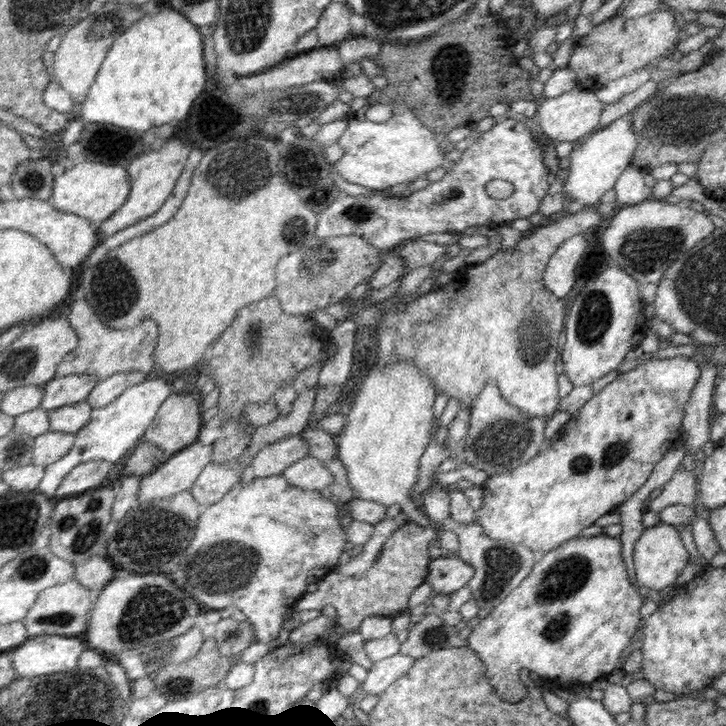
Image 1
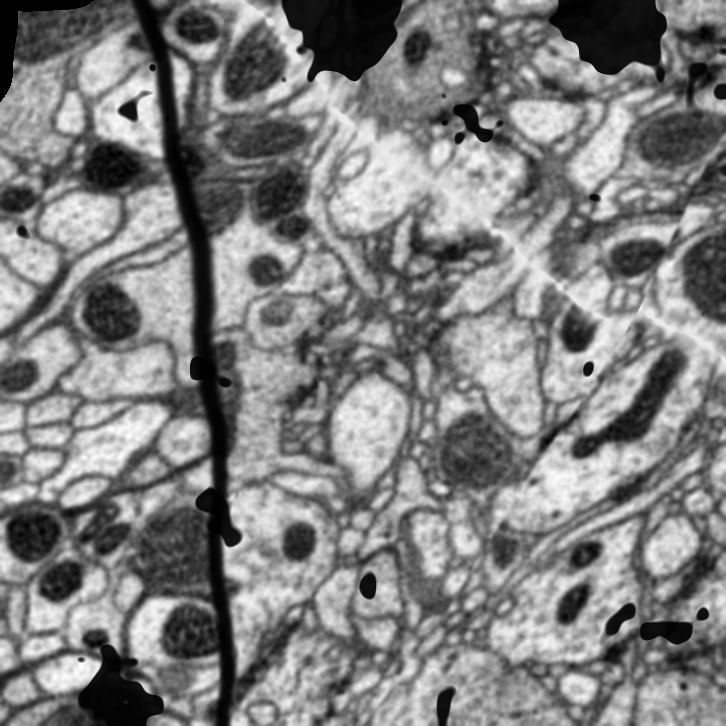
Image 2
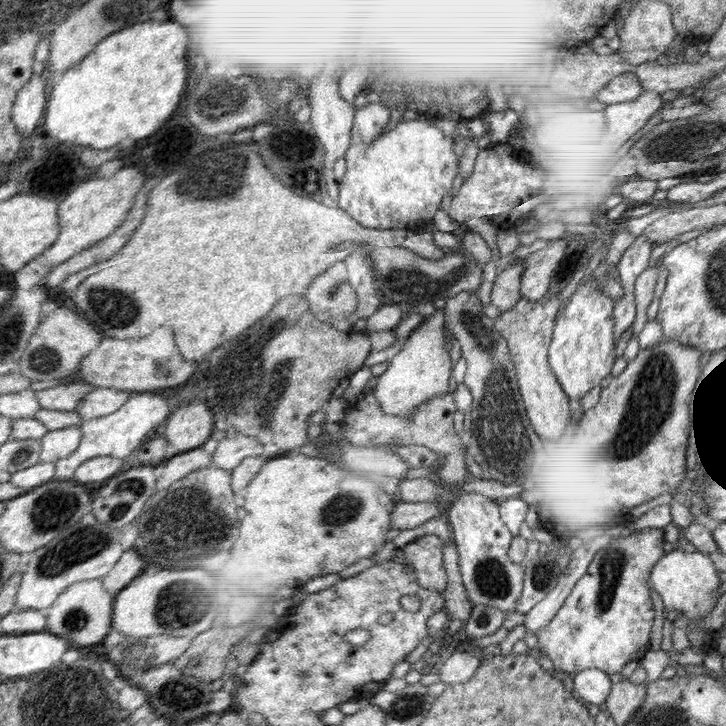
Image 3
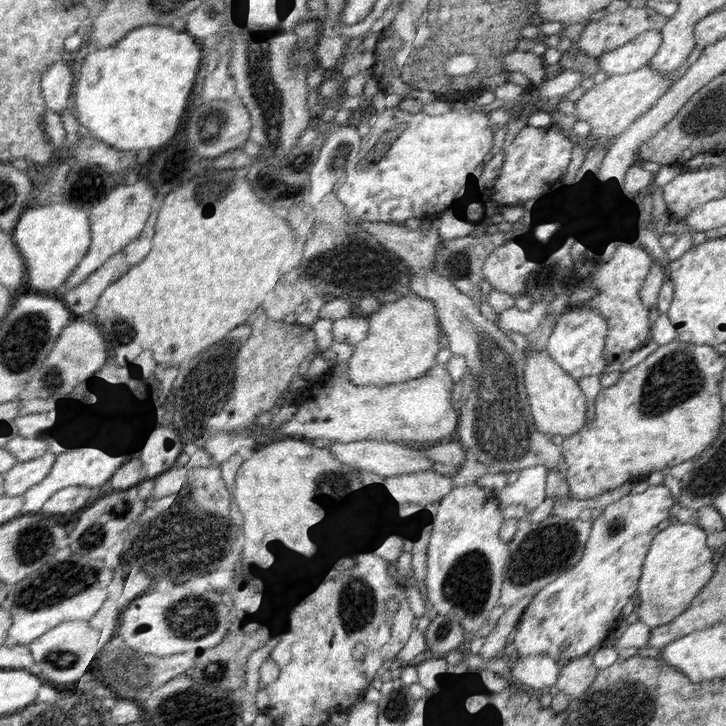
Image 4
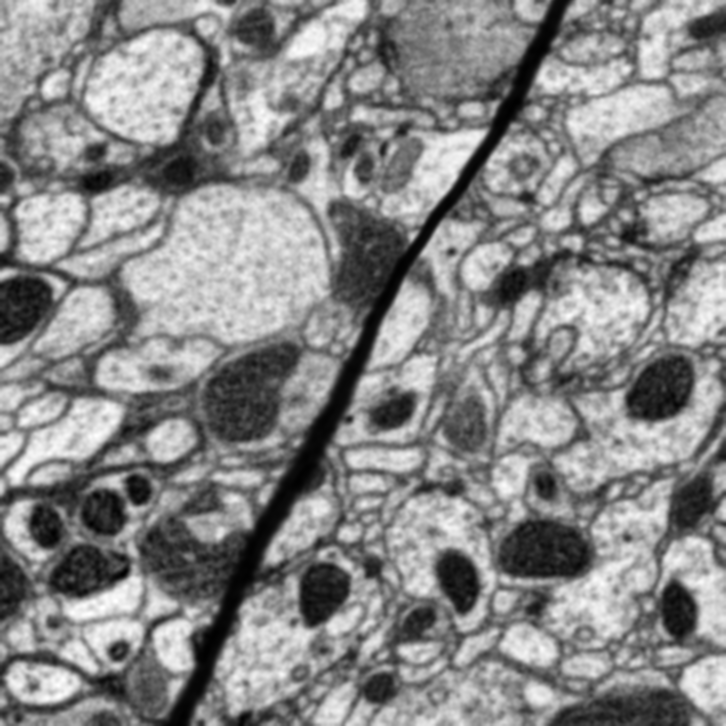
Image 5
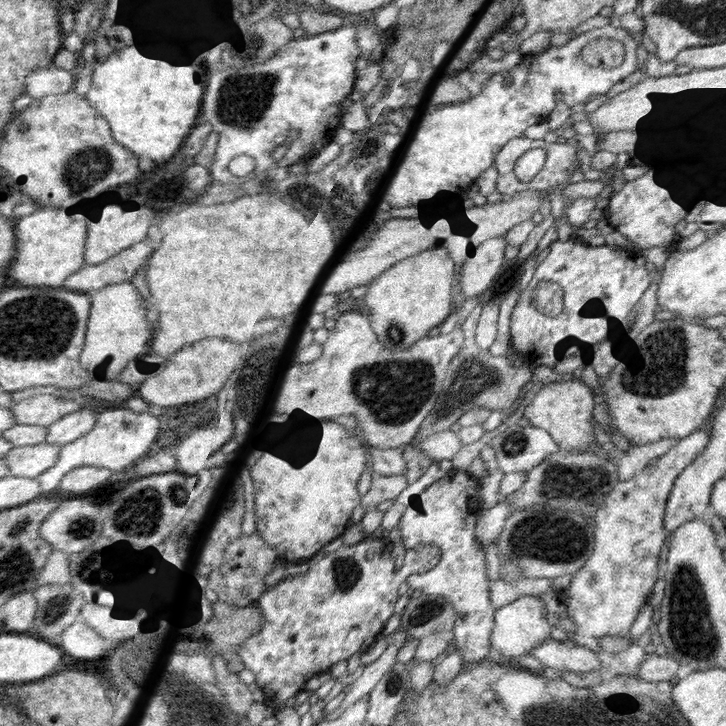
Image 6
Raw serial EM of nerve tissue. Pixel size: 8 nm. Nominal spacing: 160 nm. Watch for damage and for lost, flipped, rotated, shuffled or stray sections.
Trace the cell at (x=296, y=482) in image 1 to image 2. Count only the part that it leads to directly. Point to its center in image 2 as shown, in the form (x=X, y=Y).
(x=299, y=484)

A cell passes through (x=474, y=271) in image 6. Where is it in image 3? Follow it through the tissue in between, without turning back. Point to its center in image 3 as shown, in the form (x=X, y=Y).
(x=540, y=266)

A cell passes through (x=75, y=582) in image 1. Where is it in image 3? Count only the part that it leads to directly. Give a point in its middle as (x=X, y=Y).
(x=82, y=611)

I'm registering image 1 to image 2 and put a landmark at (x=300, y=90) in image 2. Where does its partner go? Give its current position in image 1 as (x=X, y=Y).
(x=289, y=60)

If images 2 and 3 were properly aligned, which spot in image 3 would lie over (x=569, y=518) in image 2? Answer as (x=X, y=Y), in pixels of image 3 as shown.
(x=580, y=535)

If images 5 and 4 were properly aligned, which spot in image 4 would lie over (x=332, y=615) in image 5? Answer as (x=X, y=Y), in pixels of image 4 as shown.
(x=370, y=626)

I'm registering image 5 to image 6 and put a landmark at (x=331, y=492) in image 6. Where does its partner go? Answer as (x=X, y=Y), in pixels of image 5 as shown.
(x=305, y=500)

